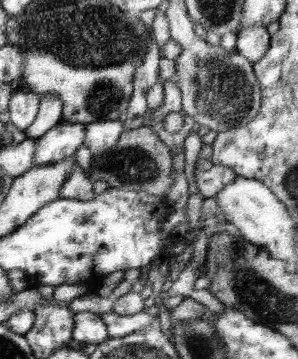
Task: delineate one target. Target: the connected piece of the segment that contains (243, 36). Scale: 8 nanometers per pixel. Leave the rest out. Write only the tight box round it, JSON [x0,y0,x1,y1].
[236,24,271,64]

